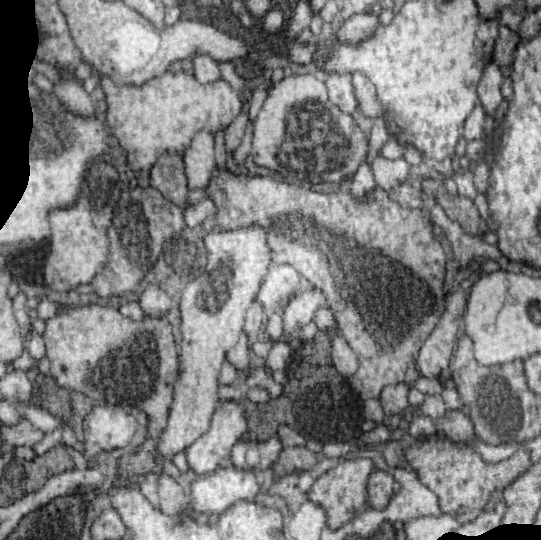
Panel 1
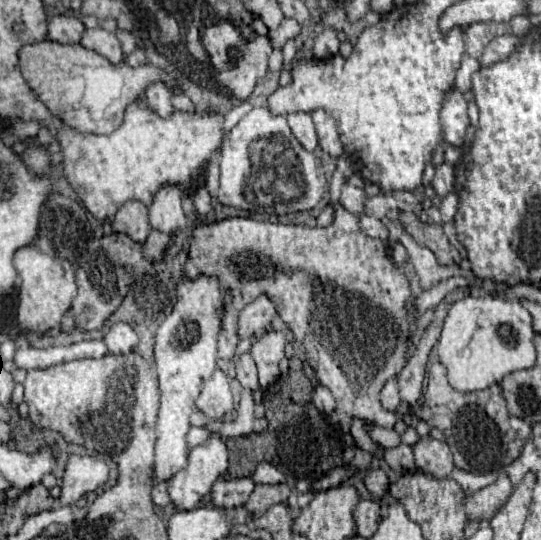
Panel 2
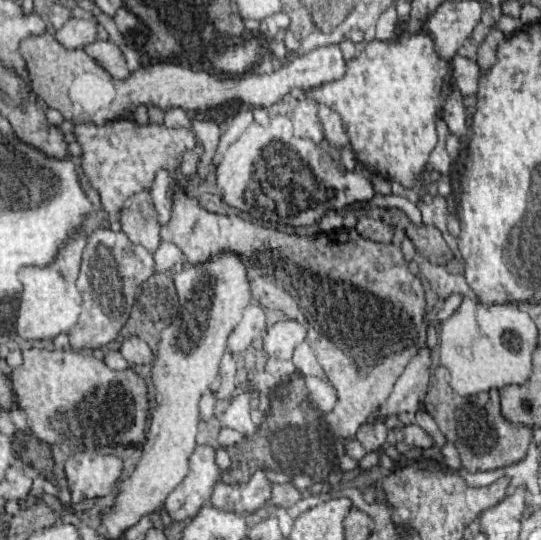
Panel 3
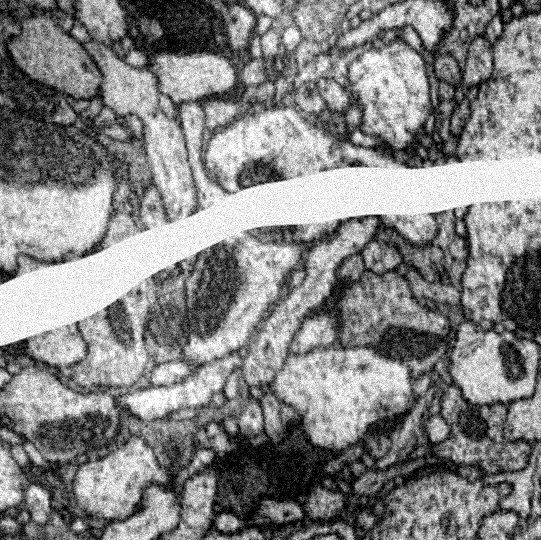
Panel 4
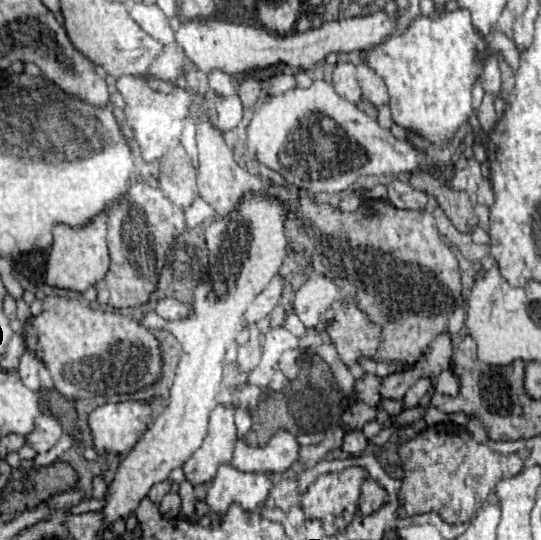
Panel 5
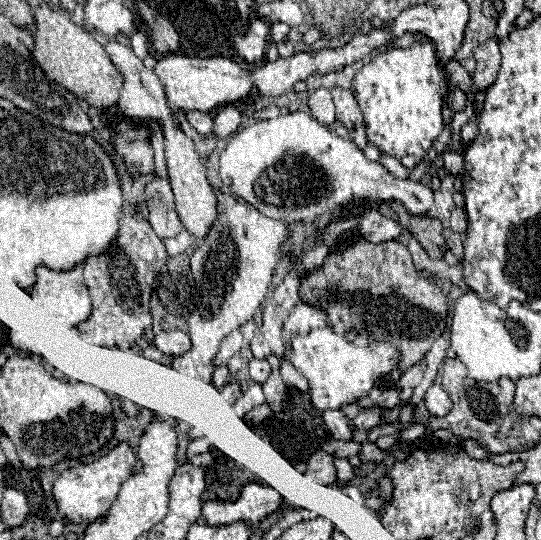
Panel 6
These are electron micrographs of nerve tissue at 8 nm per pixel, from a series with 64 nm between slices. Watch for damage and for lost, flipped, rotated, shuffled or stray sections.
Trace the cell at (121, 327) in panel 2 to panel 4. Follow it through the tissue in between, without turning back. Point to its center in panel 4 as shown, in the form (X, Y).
(163, 374)

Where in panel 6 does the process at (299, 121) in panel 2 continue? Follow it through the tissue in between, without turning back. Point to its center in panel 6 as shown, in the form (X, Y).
(323, 110)

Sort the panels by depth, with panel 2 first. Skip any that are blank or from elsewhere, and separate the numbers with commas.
2, 1, 3, 5, 6, 4

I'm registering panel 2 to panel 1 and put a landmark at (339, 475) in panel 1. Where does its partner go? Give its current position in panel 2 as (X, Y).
(320, 510)

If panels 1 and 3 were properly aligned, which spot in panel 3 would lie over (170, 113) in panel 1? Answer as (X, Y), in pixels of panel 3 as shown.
(135, 156)

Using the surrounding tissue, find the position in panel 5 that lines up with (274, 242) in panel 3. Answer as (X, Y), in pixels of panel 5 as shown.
(305, 203)

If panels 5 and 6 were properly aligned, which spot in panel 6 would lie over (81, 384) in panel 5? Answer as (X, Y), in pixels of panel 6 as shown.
(43, 452)

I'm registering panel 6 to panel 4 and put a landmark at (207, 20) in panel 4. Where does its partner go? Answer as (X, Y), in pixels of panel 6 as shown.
(219, 30)

